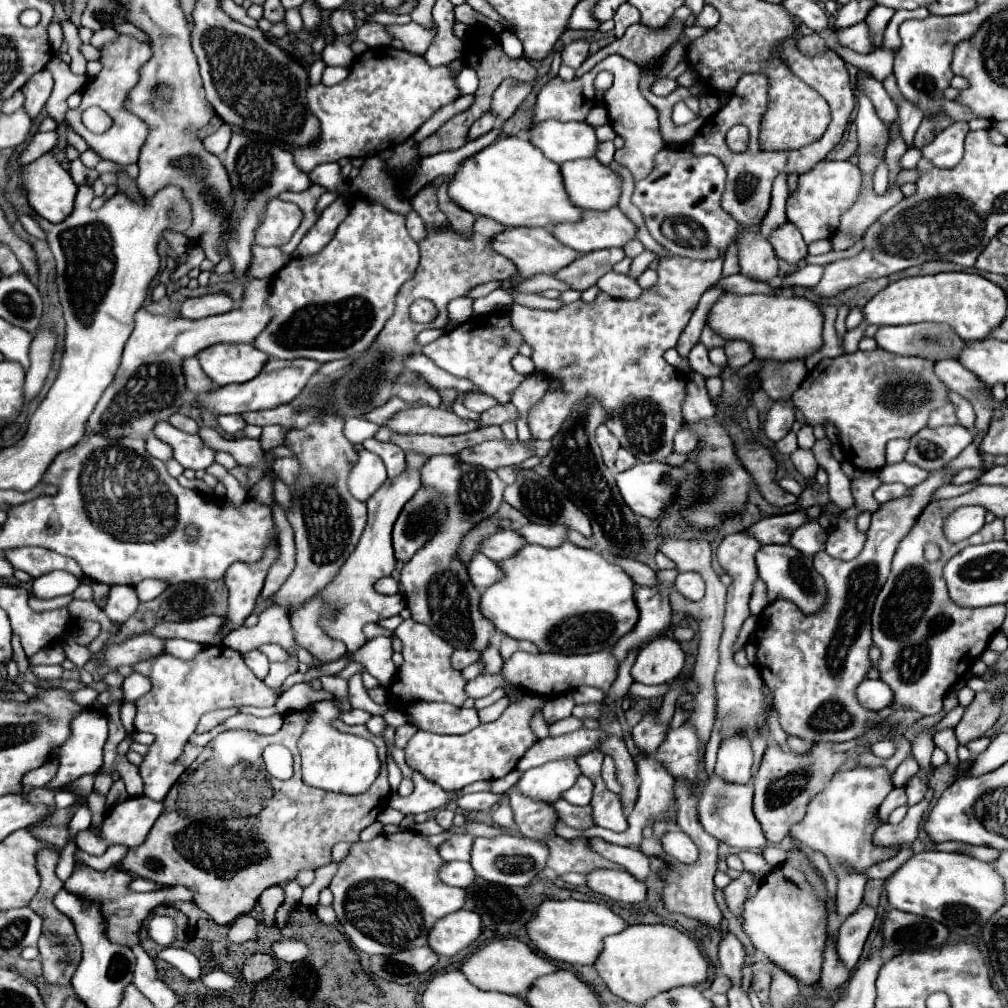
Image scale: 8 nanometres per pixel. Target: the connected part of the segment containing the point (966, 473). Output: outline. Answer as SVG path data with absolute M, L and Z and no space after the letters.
M967 468L963 469L959 473L957 473L953 477L952 484L954 485L962 485L966 482L972 482L980 478L983 474L983 470L981 468Z

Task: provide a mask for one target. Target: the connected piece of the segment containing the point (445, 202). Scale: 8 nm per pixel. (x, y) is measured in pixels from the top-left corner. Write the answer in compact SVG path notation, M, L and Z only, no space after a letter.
M445 177L443 185L437 189L439 209L447 215L447 221L449 221L455 229L459 229L461 233L463 233L463 231L469 231L471 225L473 225L473 221L475 221L475 215L473 215L473 213L467 213L467 211L461 209L461 207L457 207L457 205L449 199L449 195L447 195L447 185L449 185L449 177Z

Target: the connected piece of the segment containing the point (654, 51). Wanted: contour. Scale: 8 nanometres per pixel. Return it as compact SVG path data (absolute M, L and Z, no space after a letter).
M669 19L663 27L659 29L647 29L647 25L641 23L633 23L625 35L617 41L613 41L611 45L599 49L597 53L589 55L585 59L585 63L575 71L575 77L585 75L587 71L591 71L599 61L603 61L605 57L617 53L623 55L625 59L631 59L633 63L637 63L639 67L647 67L657 63L665 51L677 41L677 33L681 31L681 19Z

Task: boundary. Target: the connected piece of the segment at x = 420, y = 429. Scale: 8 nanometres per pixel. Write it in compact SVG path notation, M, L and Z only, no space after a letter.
M417 407L417 409L407 409L407 411L395 413L391 419L385 421L385 427L389 427L395 433L403 433L403 435L419 435L419 433L459 435L459 433L477 429L479 423L461 419L453 411Z

